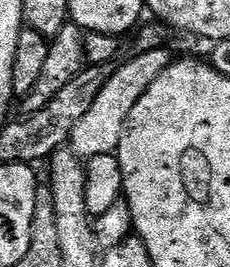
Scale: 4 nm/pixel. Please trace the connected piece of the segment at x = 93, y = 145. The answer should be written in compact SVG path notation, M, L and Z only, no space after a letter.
M164 47L159 50L147 50L147 54L133 54L126 64L118 63L113 68L111 78L105 83L103 90L99 90L99 98L91 102L91 110L87 110L79 126L75 126L75 130L69 135L71 151L76 156L86 161L95 154L116 153L123 126L131 110L135 110L135 102L143 98L147 86L151 86L151 82L155 82L155 78L159 78L159 74L163 74L163 70L167 70L167 66L173 63L175 56L169 51L168 47Z

